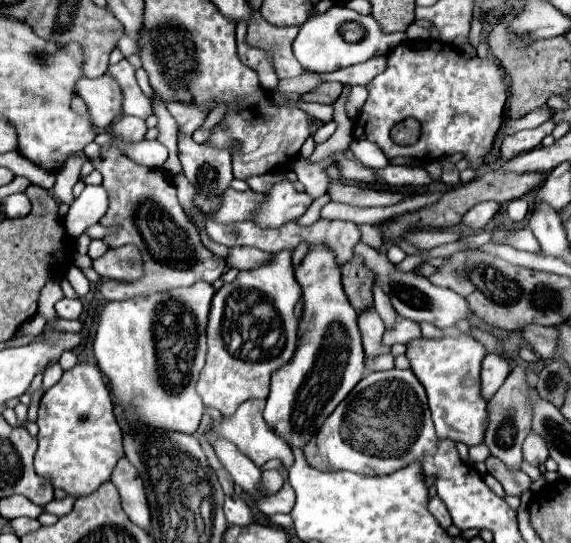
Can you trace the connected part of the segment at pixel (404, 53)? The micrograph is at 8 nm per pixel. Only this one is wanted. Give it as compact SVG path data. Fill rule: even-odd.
M406 40L388 54L388 70L378 74L368 86L368 100L358 114L354 126L356 140L374 142L388 158L410 156L418 160L440 160L444 156L462 154L470 162L472 170L478 170L484 164L484 158L494 146L494 138L502 126L502 114L508 98L508 82L500 64L492 58L464 58L462 50L440 40ZM402 118L416 118L422 124L422 134L412 146L398 146L390 140L390 130Z

